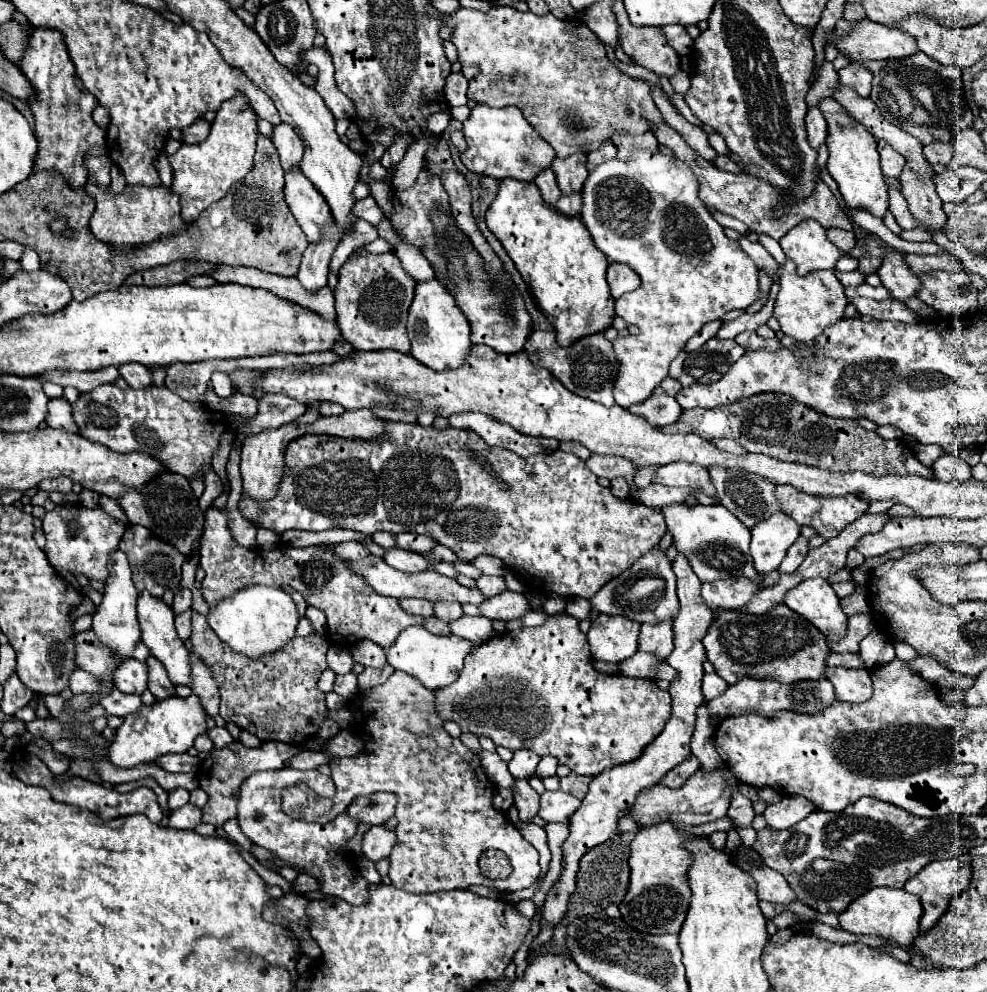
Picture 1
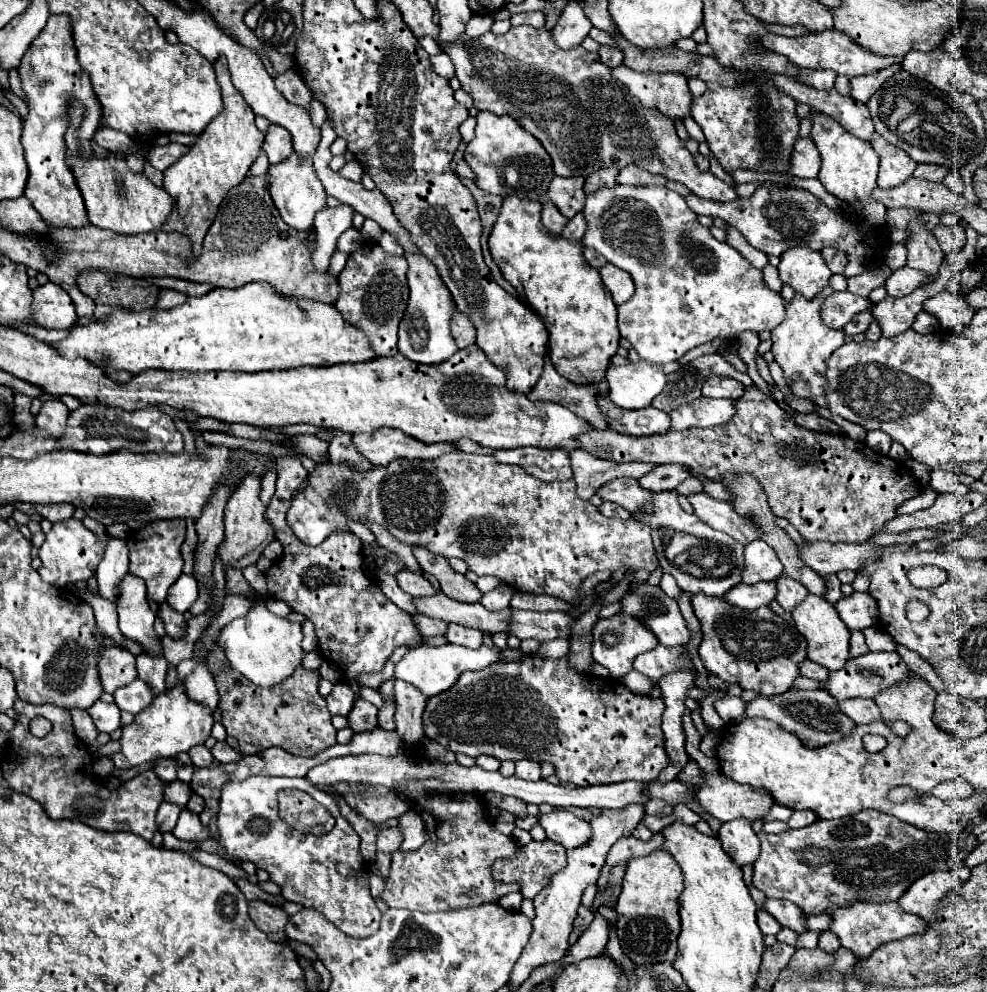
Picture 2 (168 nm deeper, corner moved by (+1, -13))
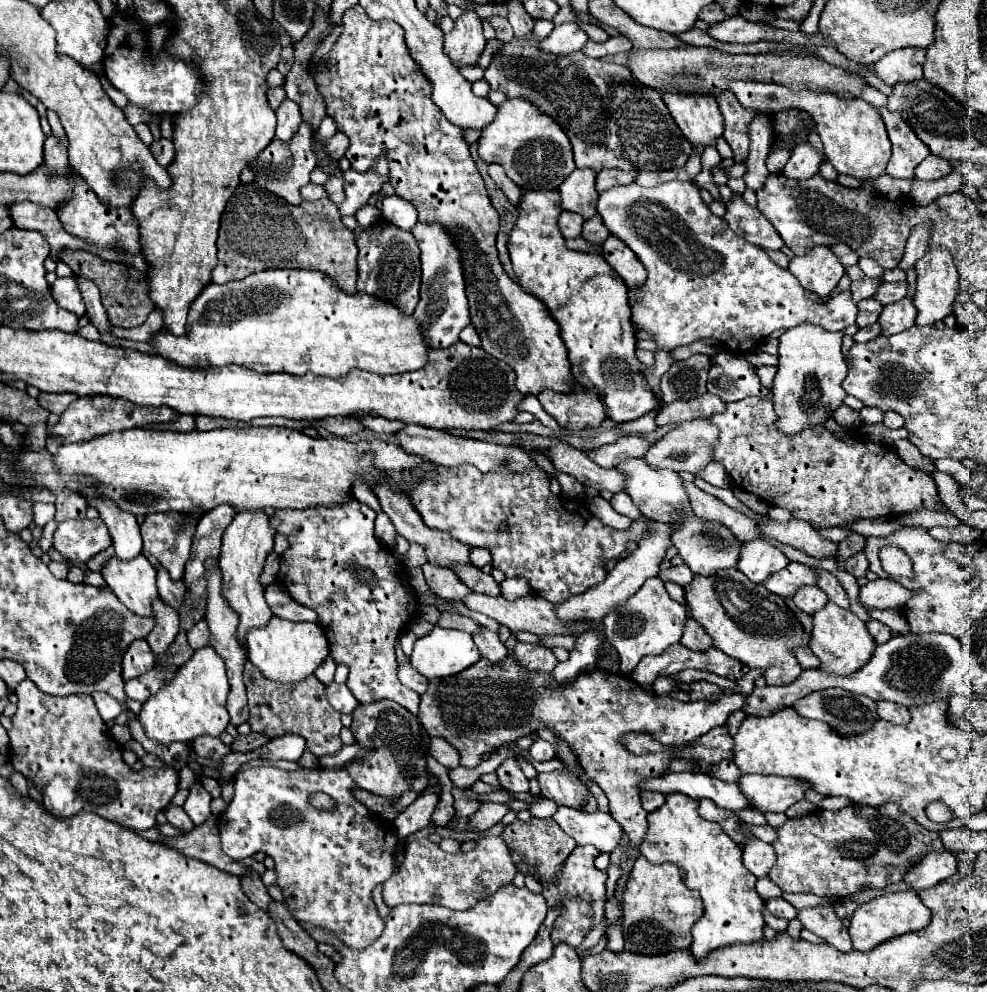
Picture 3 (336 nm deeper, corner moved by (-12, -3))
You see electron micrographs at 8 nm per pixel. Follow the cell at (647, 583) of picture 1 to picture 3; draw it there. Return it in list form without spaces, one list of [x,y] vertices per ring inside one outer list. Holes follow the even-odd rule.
[[[688,615],[686,619],[686,625],[684,625],[684,635],[680,639],[680,643],[688,649],[694,649],[694,651],[706,651],[712,647],[712,639],[708,637],[708,633],[702,629],[702,625]]]

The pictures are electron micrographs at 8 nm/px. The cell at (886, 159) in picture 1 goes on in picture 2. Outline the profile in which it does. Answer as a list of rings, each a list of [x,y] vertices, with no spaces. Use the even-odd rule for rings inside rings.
[[[873,133],[871,145],[881,157],[877,187],[891,189],[891,187],[897,187],[897,185],[905,183],[911,177],[917,163],[913,163],[913,159],[909,159],[909,155],[905,155],[905,151],[887,143],[879,133]]]

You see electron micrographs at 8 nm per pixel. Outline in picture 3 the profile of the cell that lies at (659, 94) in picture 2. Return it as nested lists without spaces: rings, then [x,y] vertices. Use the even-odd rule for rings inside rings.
[[[660,91],[670,115],[680,127],[682,135],[696,145],[714,145],[724,131],[724,121],[714,97],[688,95],[682,91]]]

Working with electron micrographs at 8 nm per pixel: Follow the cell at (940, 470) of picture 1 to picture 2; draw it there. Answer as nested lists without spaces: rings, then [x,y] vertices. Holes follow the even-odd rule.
[[[931,471],[931,481],[929,485],[937,493],[955,493],[955,495],[967,495],[969,487],[965,487],[955,473],[951,471]]]

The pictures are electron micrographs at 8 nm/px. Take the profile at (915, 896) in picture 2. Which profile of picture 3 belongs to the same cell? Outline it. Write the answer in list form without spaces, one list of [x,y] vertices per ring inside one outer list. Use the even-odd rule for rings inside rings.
[[[928,853],[920,863],[916,863],[908,873],[906,873],[906,883],[916,891],[930,889],[948,877],[952,877],[958,871],[956,867],[956,857],[952,853]]]

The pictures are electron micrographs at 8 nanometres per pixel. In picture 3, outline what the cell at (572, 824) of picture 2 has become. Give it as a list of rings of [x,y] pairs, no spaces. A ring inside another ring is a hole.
[[[558,807],[554,821],[566,831],[578,845],[594,845],[598,851],[610,853],[618,847],[622,827],[604,811],[578,811],[574,807]]]

